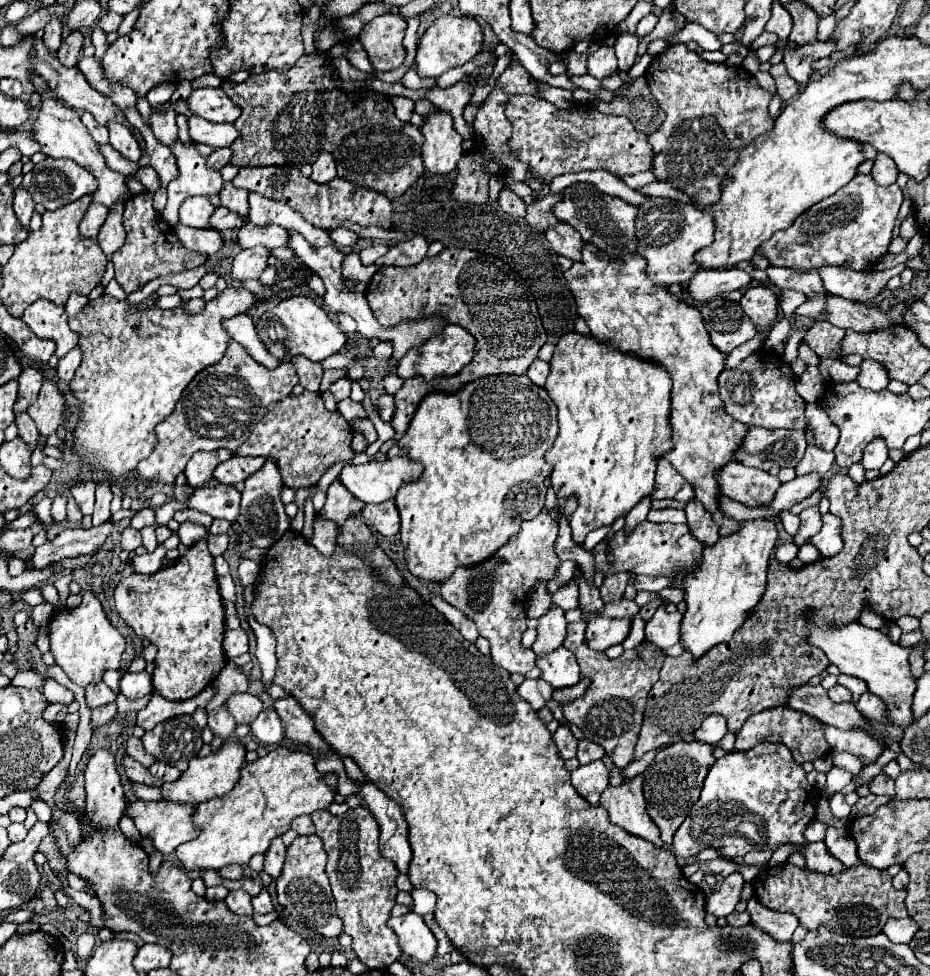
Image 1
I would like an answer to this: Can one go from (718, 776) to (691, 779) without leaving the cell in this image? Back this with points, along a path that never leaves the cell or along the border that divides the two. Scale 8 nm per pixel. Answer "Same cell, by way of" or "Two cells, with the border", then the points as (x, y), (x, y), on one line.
Two cells, with the border (670, 847), (675, 831), (685, 821), (691, 807), (699, 800), (705, 779), (709, 774), (709, 769), (714, 767), (717, 759)

